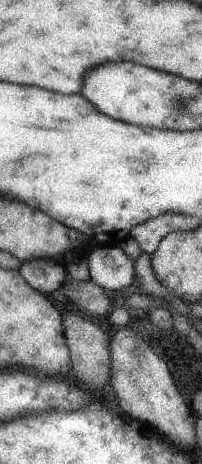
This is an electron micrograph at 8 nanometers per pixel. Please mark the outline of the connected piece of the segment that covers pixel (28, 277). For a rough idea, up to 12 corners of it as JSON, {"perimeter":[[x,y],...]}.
{"perimeter":[[49,258],[22,261],[18,270],[45,295],[67,279],[64,266]]}

